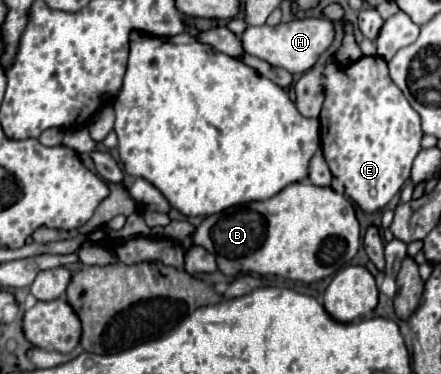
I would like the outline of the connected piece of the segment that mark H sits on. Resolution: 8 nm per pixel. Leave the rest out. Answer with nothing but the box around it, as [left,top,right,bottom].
[242,17,334,75]

